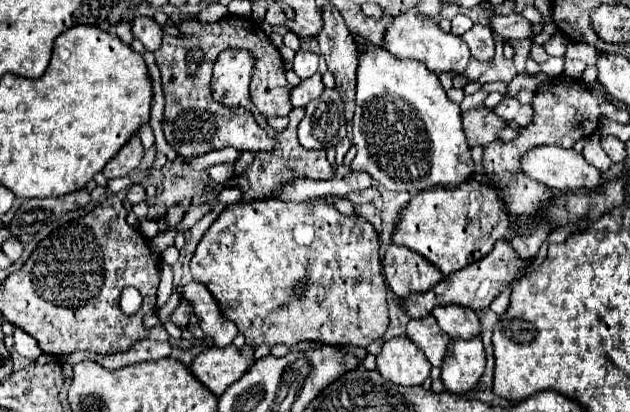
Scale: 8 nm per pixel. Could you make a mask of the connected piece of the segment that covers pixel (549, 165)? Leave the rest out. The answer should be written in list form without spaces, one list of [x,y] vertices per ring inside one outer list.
[[[543,145],[543,147],[535,147],[535,149],[527,151],[519,159],[519,167],[527,177],[541,181],[547,187],[559,189],[559,191],[569,191],[569,189],[579,189],[579,187],[595,189],[601,185],[601,171],[599,169],[589,165],[581,153],[577,153],[573,149],[559,147],[559,145]]]

